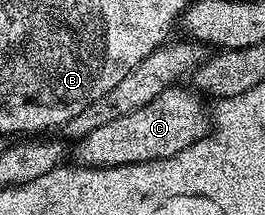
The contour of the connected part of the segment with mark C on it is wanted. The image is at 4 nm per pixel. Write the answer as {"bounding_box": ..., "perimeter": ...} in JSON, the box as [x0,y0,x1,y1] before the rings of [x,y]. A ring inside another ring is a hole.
{"bounding_box":[72,86,212,168],"perimeter":[[[175,86],[164,90],[164,94],[156,94],[152,102],[140,106],[140,110],[132,110],[132,114],[124,114],[121,118],[115,118],[112,122],[107,122],[105,126],[100,126],[92,130],[92,134],[81,137],[78,144],[72,148],[74,156],[79,165],[88,168],[111,168],[112,166],[122,166],[124,164],[139,164],[148,160],[167,160],[192,146],[197,140],[204,139],[212,131],[212,116],[208,111],[207,101],[193,87]]]}

